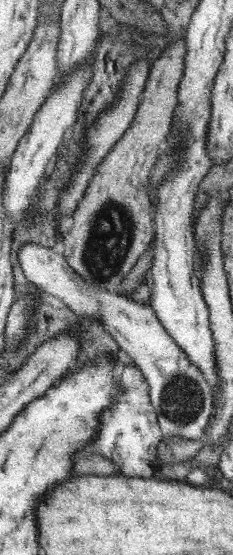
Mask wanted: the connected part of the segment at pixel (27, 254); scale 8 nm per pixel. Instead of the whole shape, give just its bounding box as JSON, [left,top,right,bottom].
[16,243,212,439]

